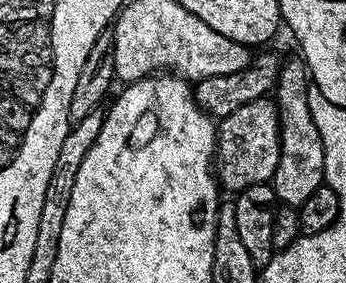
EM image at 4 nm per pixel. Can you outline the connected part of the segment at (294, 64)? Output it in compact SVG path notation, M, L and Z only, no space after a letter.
M299 56L288 58L282 63L280 76L273 91L277 105L278 128L280 130L280 156L272 178L272 186L278 201L286 207L299 208L324 183L325 170L322 139L318 127L311 117L307 105L307 90L309 88L308 69Z

